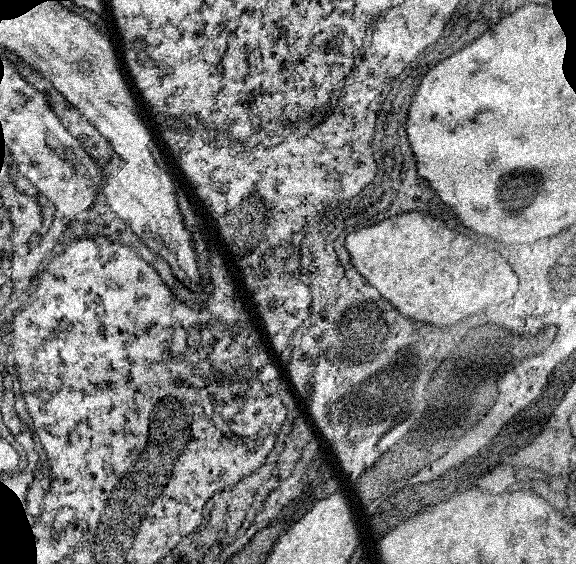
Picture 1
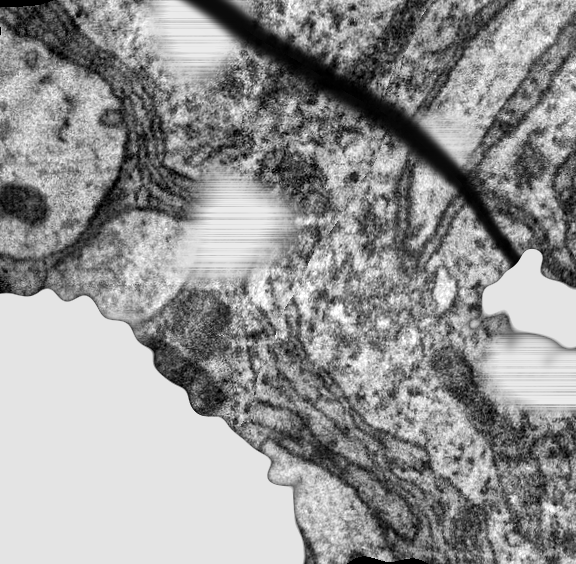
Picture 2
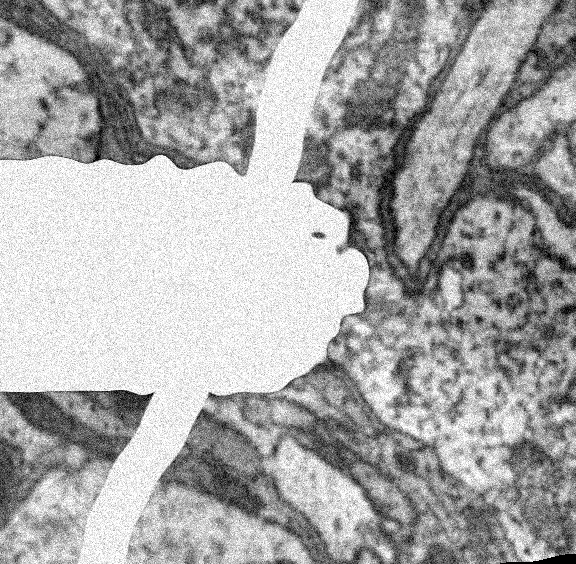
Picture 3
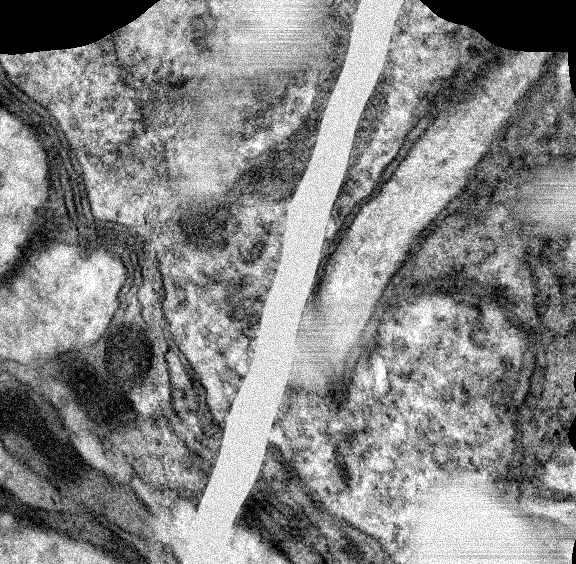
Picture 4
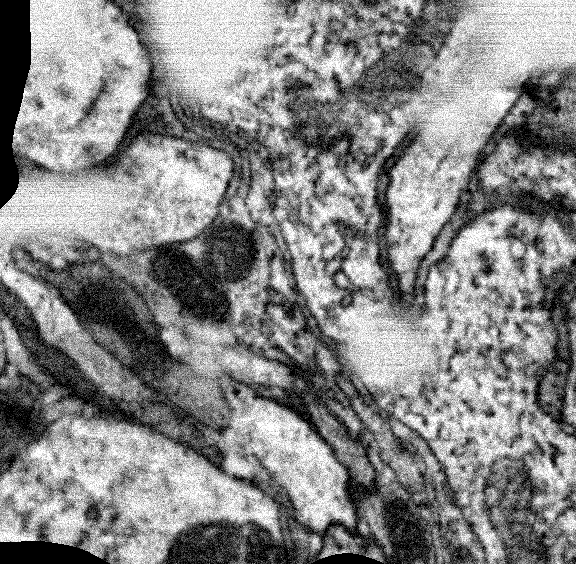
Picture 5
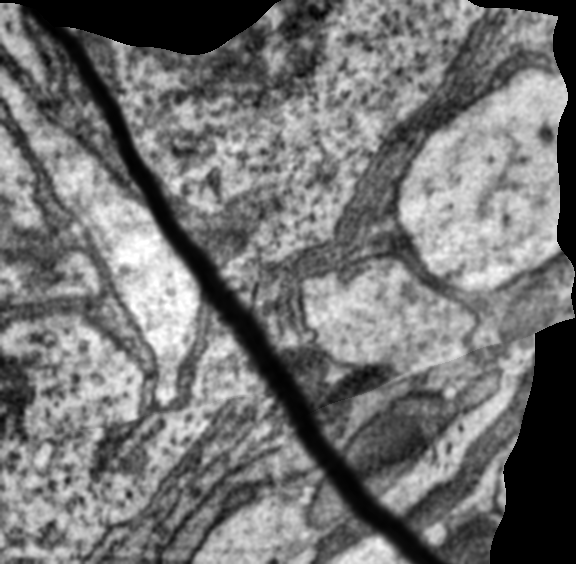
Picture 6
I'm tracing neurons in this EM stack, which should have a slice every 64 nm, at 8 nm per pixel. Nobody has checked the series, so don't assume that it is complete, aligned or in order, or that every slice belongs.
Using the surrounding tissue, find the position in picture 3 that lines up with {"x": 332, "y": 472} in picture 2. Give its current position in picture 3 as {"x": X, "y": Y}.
{"x": 343, "y": 474}

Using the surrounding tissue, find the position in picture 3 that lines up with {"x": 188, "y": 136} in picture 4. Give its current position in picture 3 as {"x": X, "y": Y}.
{"x": 228, "y": 52}

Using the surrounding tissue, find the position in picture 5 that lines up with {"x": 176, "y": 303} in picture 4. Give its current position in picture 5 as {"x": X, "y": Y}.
{"x": 287, "y": 211}

